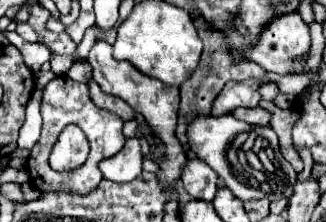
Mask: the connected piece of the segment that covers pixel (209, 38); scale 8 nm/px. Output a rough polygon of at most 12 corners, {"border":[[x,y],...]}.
{"border":[[194,20],[204,54],[180,86],[176,136],[190,150],[192,118],[210,116],[226,82],[264,78],[256,62],[234,62],[222,32]]}

